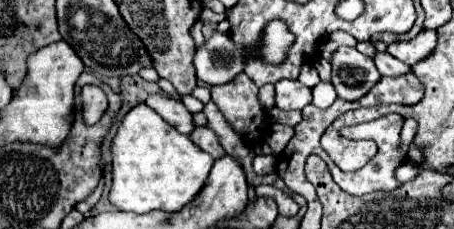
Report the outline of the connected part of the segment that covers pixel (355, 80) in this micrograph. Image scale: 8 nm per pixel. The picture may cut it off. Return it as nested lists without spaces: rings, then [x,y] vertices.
[[[338,47],[330,55],[332,85],[338,97],[346,101],[360,99],[380,79],[372,57],[362,55],[356,47]]]

